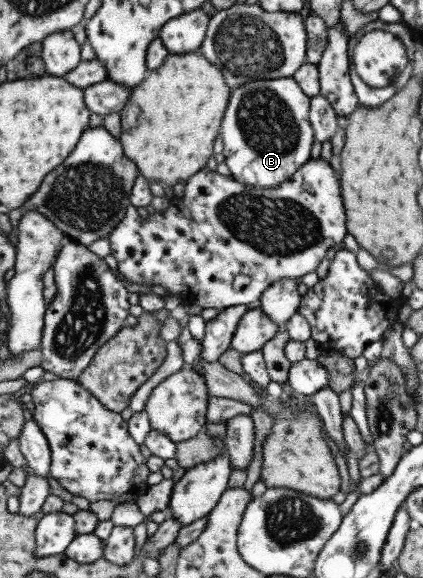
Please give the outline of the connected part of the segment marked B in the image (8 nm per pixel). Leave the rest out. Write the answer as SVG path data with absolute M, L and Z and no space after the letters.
M294 77L277 80L259 80L244 84L232 92L230 109L222 125L222 140L225 163L231 177L255 189L273 189L286 184L300 167L312 160L312 147L319 141L314 139L314 129L310 122L311 97L304 93Z

